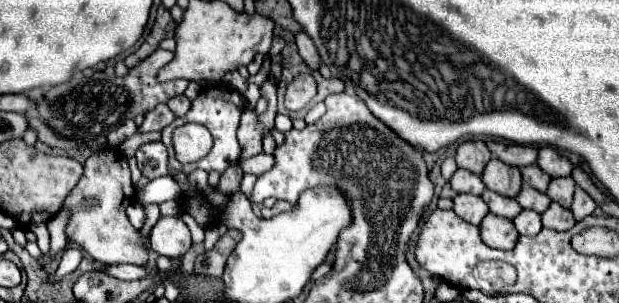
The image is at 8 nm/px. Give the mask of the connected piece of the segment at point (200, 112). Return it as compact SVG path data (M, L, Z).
M231 85L205 87L205 89L197 95L197 99L193 101L193 107L191 107L191 111L183 117L183 121L185 121L185 123L195 121L195 123L207 127L209 133L211 133L213 139L215 139L215 145L213 145L213 149L209 151L209 155L203 157L199 163L181 165L181 163L175 159L173 145L171 145L171 133L173 133L173 129L177 127L177 119L175 119L171 125L167 125L167 127L161 131L161 141L163 141L163 145L167 147L167 153L169 153L169 167L171 167L173 171L183 171L183 173L191 173L193 169L223 173L229 165L233 165L233 161L237 161L237 157L239 157L239 153L241 153L241 147L239 147L239 143L237 143L237 137L235 137L235 131L237 131L237 127L239 127L239 117L241 117L241 113L243 113L243 107L245 107L243 97L241 97Z

